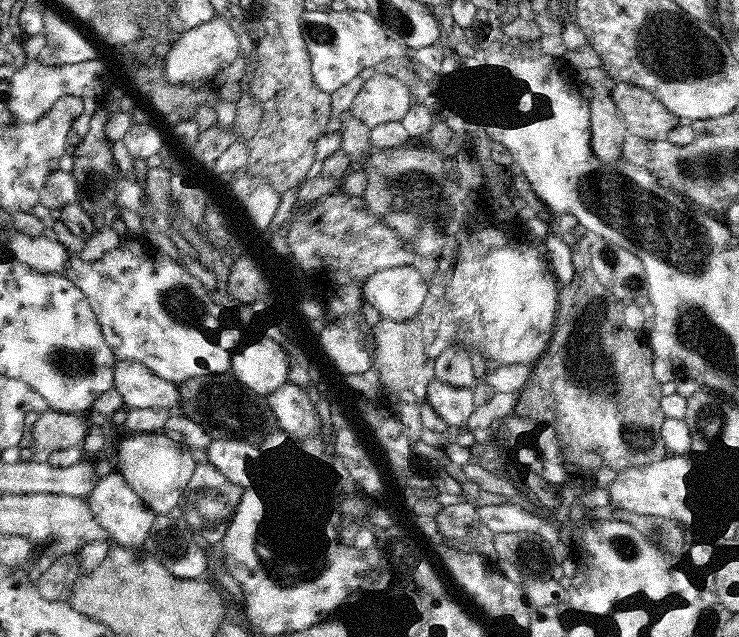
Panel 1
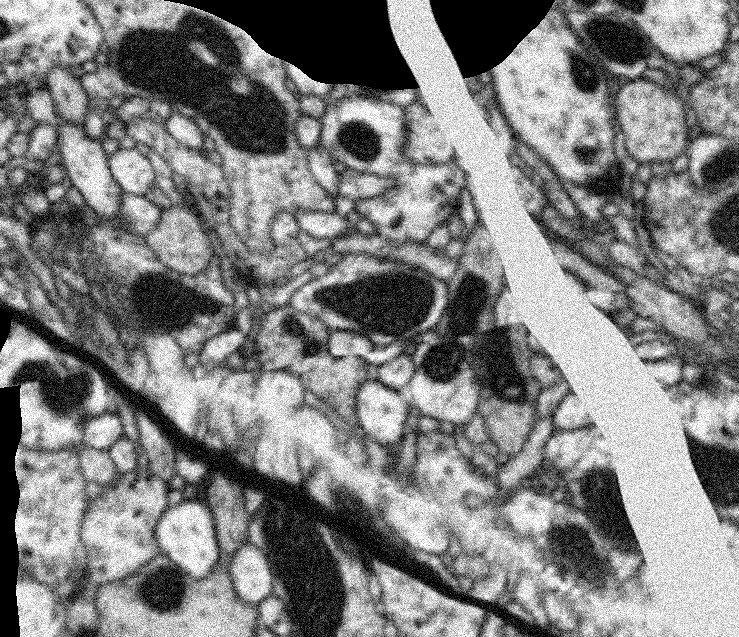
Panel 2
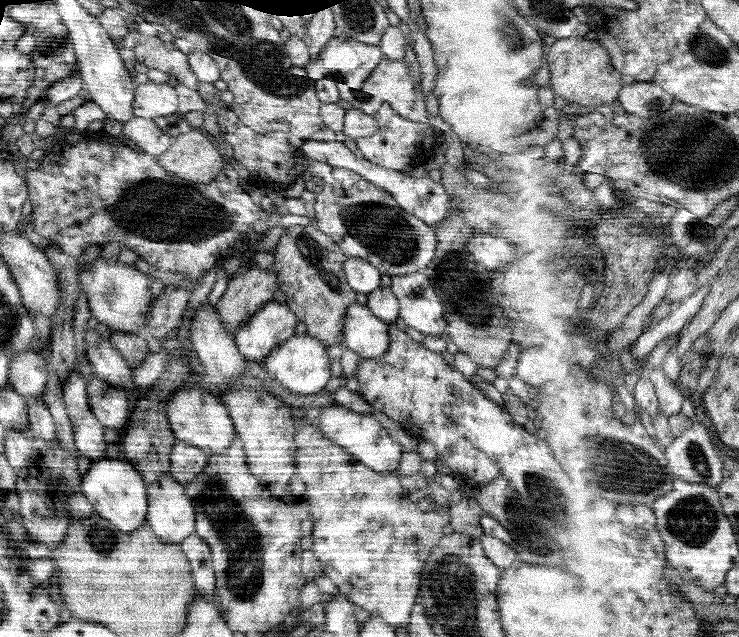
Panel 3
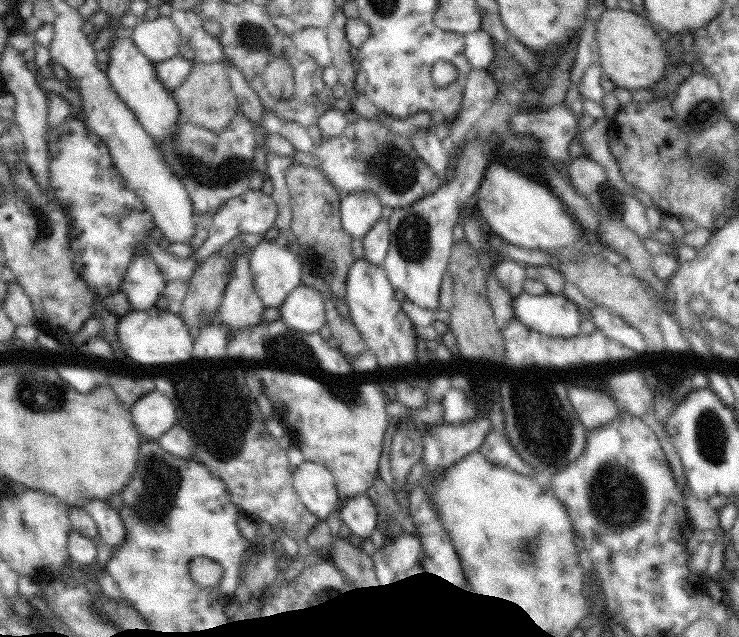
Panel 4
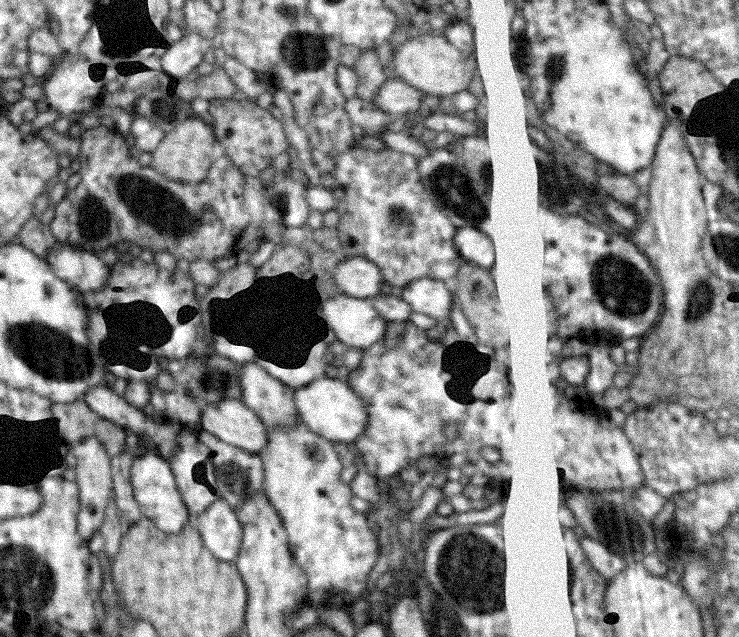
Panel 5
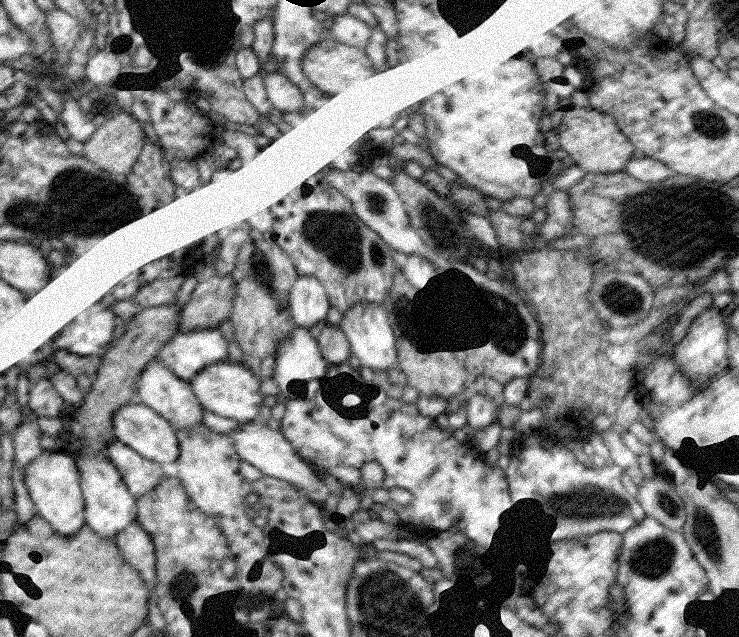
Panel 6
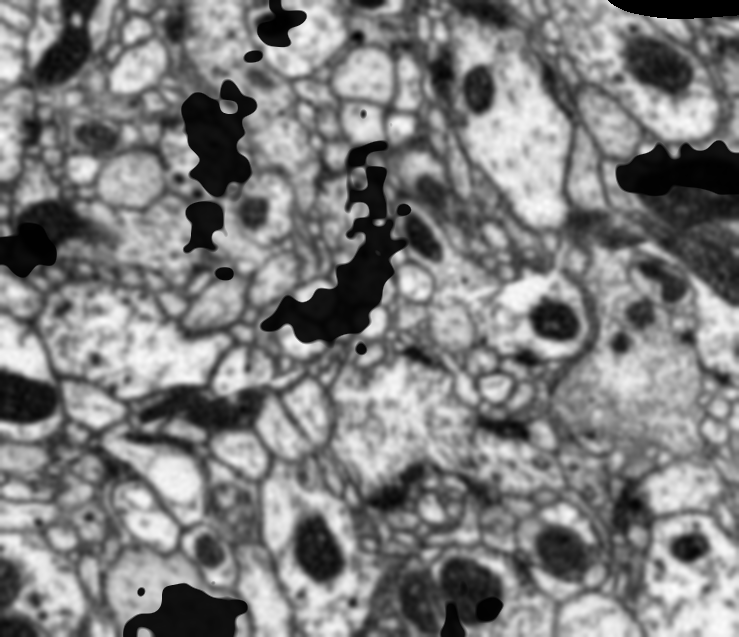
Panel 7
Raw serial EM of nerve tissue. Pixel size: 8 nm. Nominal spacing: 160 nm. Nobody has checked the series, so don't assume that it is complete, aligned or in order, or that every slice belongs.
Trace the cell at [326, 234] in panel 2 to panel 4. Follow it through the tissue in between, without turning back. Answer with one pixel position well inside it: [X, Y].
[314, 42]

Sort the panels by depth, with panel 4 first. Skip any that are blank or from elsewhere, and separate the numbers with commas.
4, 2, 3, 6, 5, 7, 1

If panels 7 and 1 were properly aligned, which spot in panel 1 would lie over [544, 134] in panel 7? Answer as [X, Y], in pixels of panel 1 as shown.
[563, 122]

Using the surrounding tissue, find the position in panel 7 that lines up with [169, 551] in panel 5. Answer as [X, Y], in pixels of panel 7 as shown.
[151, 565]

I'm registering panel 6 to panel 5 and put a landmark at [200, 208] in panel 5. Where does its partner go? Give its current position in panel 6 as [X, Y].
[127, 195]

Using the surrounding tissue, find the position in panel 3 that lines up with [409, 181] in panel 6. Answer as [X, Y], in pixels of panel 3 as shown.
[451, 169]

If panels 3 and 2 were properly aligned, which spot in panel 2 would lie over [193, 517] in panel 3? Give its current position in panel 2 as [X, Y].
[272, 569]

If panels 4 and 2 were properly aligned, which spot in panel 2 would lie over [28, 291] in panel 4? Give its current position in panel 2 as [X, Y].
[119, 417]

